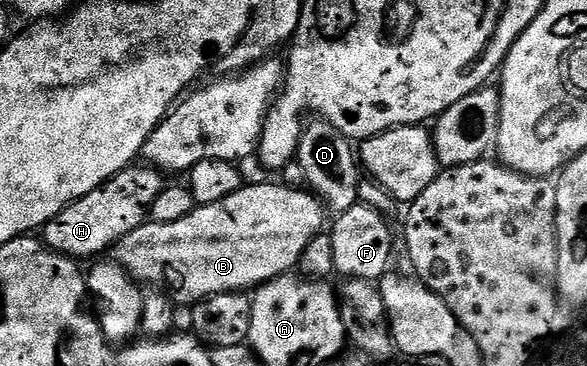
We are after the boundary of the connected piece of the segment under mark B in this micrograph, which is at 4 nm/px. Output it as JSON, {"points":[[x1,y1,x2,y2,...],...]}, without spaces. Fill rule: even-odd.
{"points":[[247,182,229,194,229,198,198,205,188,216,177,222,148,222,133,230,133,234,125,234,125,238,121,238,121,242,113,249,113,259,136,282,166,290,176,305,194,306,222,292,247,292,273,278,288,275,298,265,309,242,313,242,313,238,324,231,323,212,323,201,303,188,290,188,282,182]]}

